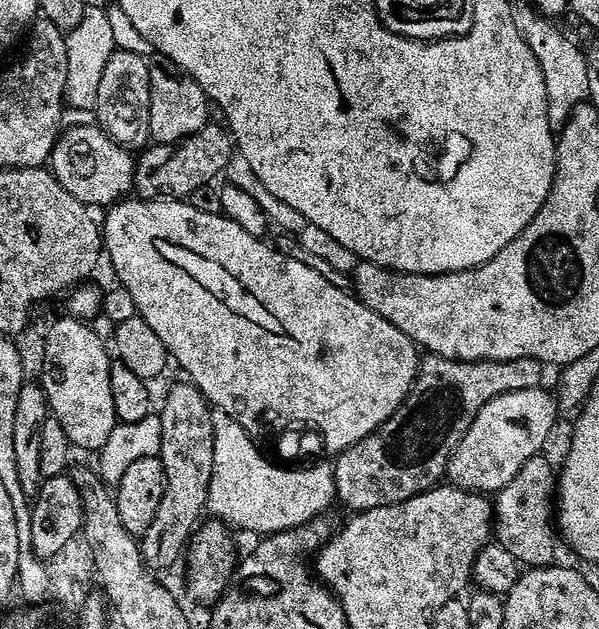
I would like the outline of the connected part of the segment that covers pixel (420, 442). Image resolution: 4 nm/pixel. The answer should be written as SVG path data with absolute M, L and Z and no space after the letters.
M431 356L422 363L415 385L407 399L393 412L385 424L381 424L365 440L356 446L350 446L334 459L333 466L337 471L337 498L351 509L351 512L372 510L381 506L392 506L425 494L440 481L441 462L435 454L427 454L442 438L450 436L454 430L462 431L471 422L485 404L489 404L502 394L512 394L515 390L534 390L542 387L544 363L535 358L519 358L515 362L457 362L453 358Z

